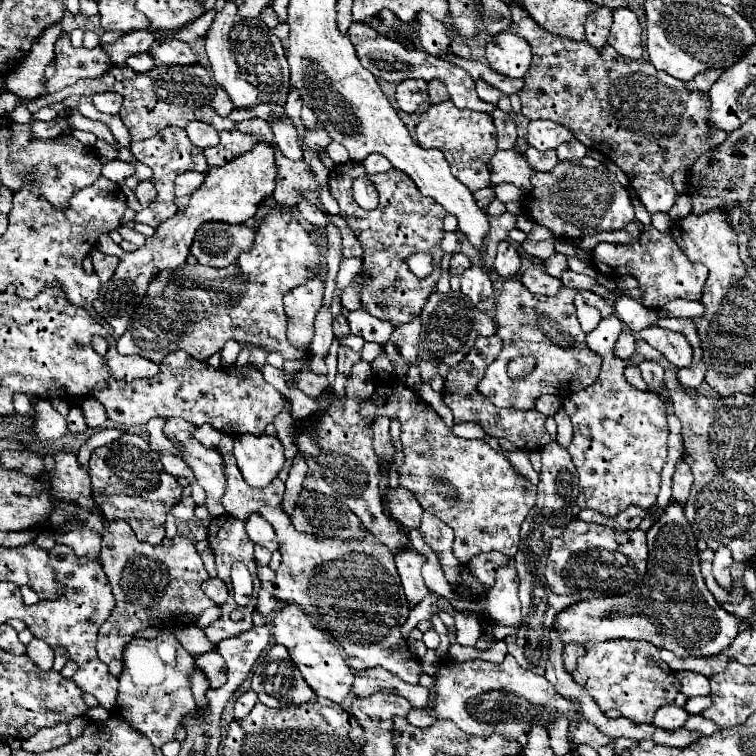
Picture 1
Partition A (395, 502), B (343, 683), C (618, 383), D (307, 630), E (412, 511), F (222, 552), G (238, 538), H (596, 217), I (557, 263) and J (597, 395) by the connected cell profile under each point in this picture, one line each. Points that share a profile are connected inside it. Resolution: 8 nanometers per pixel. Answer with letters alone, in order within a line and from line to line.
A E
B D
C J
F G
H
I

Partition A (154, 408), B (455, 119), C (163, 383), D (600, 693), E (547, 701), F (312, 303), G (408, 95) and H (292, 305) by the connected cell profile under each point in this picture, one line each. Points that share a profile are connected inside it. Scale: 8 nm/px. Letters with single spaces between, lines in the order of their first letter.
A C
B
D
E
F H
G

